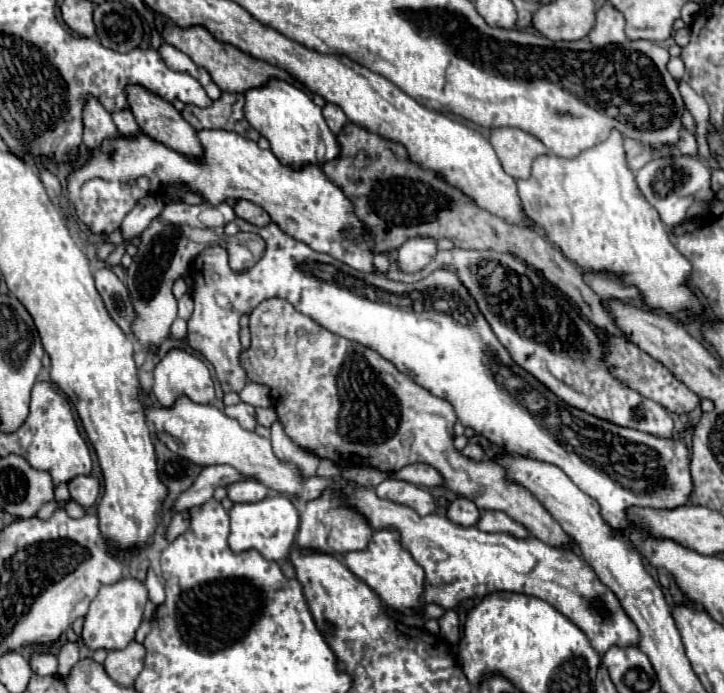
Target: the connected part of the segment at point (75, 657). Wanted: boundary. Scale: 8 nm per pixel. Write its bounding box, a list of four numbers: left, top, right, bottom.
[57,641,79,677]

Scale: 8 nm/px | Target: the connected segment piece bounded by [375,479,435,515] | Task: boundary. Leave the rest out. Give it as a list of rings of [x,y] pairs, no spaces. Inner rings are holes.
[[[387,479],[375,487],[375,493],[379,499],[387,499],[393,503],[413,507],[419,515],[429,515],[435,509],[435,503],[433,503],[433,497],[429,495],[429,491],[421,489],[413,483],[407,483],[407,481]]]

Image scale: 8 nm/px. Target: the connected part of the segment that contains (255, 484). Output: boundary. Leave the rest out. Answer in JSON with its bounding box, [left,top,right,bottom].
[227,479,269,503]

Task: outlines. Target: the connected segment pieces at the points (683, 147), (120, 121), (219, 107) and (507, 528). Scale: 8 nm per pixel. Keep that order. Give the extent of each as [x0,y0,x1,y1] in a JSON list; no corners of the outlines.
[[677,127,697,155],[111,109,139,135],[181,93,261,141],[477,511,529,537]]

